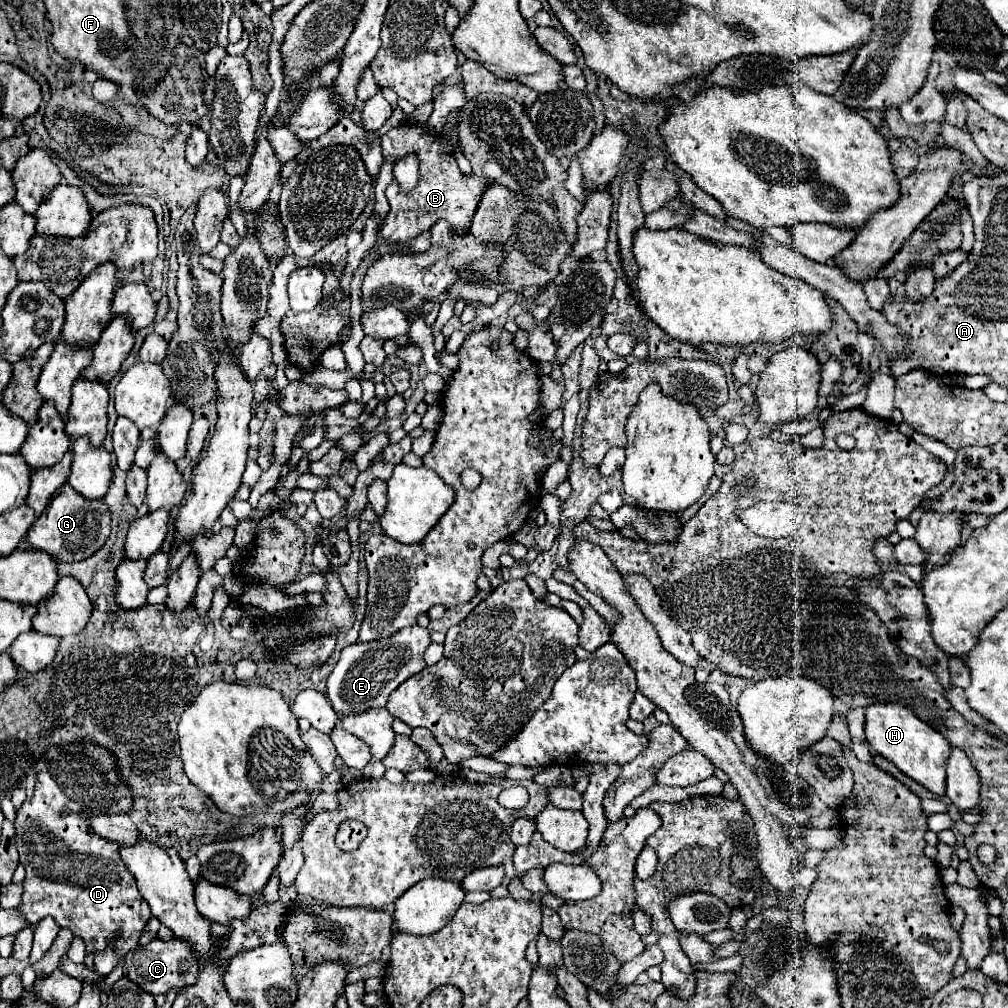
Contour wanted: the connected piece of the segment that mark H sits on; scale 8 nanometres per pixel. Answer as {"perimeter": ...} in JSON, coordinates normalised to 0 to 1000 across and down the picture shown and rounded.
{"perimeter":[[[868,697],[858,705],[858,729],[866,745],[874,747],[882,755],[886,755],[898,769],[918,779],[922,785],[936,789],[938,787],[938,757],[941,751],[943,737],[920,721],[904,703],[892,701],[892,697]]]}

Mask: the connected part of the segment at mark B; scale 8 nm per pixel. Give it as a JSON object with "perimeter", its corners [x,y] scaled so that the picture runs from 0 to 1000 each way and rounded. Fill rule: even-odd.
{"perimeter":[[[406,120],[390,126],[386,132],[378,136],[378,146],[382,156],[400,156],[406,150],[414,150],[416,154],[416,172],[418,180],[412,186],[408,193],[400,193],[392,182],[388,182],[382,189],[388,209],[384,217],[376,225],[376,233],[390,239],[390,241],[404,241],[406,237],[414,235],[416,231],[424,229],[426,223],[430,223],[434,217],[443,217],[455,233],[465,227],[467,215],[475,203],[475,197],[479,193],[479,188],[485,184],[483,178],[475,178],[471,174],[457,174],[451,162],[449,154],[449,144],[438,136],[438,134],[428,134],[422,130],[416,129],[416,124],[408,124]]]}

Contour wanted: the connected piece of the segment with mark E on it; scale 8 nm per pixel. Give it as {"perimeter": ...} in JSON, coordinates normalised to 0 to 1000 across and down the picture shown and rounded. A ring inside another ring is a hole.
{"perimeter":[[[410,620],[372,638],[350,638],[338,646],[338,652],[324,672],[324,693],[336,709],[352,709],[366,703],[380,703],[388,686],[402,674],[422,664],[420,648],[428,638],[426,626]]]}

